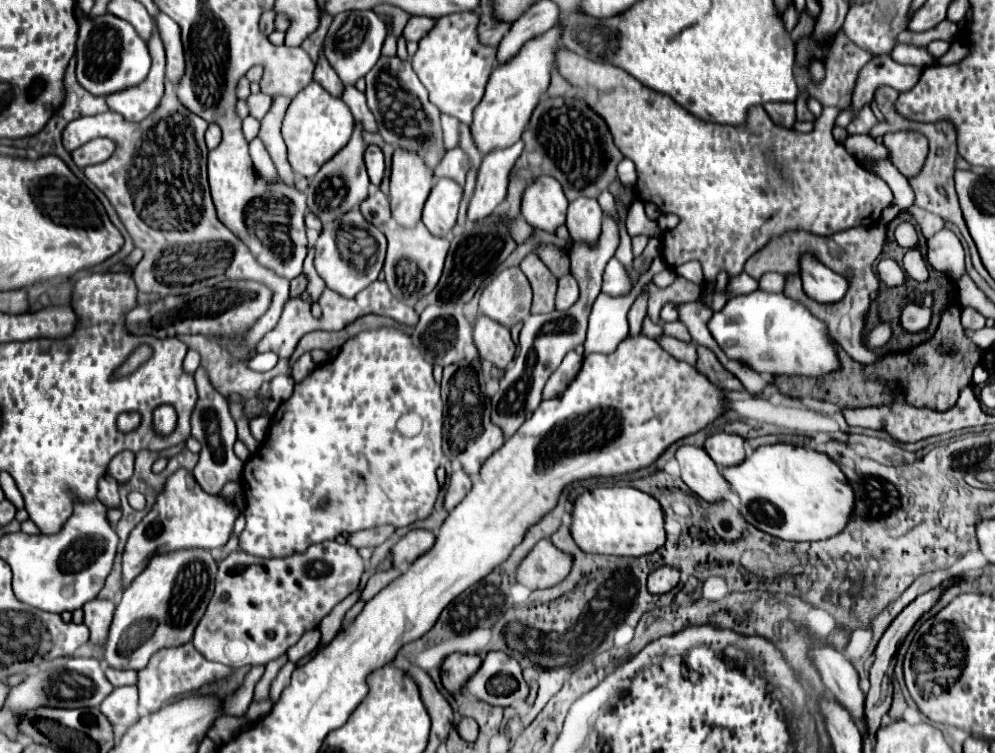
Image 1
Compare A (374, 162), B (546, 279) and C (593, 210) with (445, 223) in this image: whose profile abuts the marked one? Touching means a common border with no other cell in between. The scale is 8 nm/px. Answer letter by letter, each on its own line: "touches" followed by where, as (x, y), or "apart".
A: apart
B: apart
C: apart

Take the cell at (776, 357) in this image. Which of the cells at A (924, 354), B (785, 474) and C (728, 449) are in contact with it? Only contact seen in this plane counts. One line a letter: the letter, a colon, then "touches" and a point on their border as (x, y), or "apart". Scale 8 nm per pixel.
A: touches (815, 378)
B: apart
C: apart

